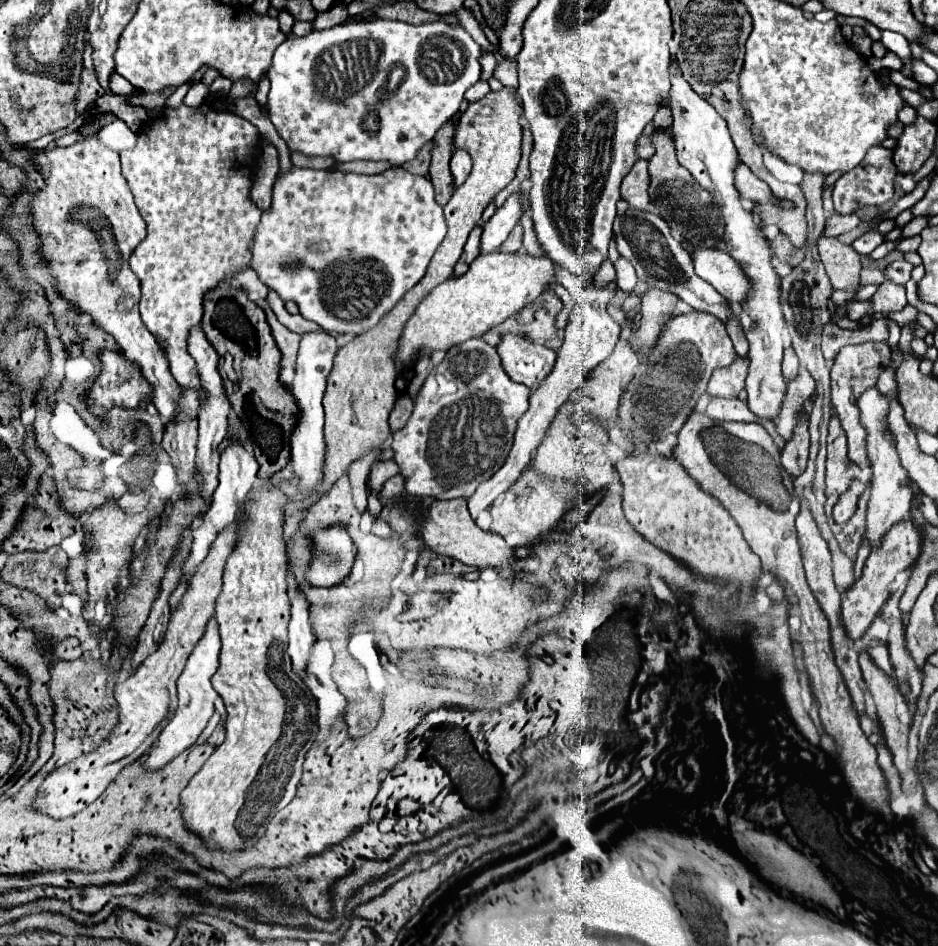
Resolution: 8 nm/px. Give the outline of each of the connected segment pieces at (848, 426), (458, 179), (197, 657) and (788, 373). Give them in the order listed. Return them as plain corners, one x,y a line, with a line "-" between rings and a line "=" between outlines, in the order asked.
868,341
868,343
858,343
858,345
850,345
850,347
842,347
832,363
832,369
830,369
830,385
832,385
832,405
838,413
838,419
842,423
842,429
846,431
846,437
848,437
848,457
850,461
858,463
860,467
868,467
870,461
866,457
866,431
862,429
860,425
860,419
858,419
858,407
856,407
856,399
858,395
872,387
880,373
888,367
888,361
890,361
890,355
888,355
888,349
886,349
886,343
880,343
880,341
=
456,149
454,155
452,155
452,161
450,161
450,171
452,171
452,177
454,177
454,187
460,187
468,179
470,169
472,169
470,155
466,151
462,151
462,149
=
210,619
206,623
204,635
200,637
200,643
196,643
194,651
190,653
186,667
178,679
178,709
174,719
162,729
158,741
152,745
152,749
146,755
144,767
146,769
160,769
166,763
170,763
178,753
182,753
184,749
188,749
192,743
196,743
198,735
202,733
202,729
206,727
208,719
214,713
214,701
218,699
216,689
212,687
212,675
218,669
218,653
220,653
220,635
218,635
218,623
214,619
=
788,347
788,351
784,351
784,361
782,361
782,375
784,375
784,379
796,377
798,369
800,369
800,363
796,359
796,353
792,351
792,347

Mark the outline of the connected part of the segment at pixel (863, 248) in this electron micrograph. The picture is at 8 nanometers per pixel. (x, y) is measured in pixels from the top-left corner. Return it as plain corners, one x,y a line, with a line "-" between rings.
870,231
870,233
866,233
866,235
862,235
862,237
858,237
854,243
852,243
852,247
856,249
856,253
872,253
878,245
882,245
884,243
884,239
886,239
886,235
884,233
880,233
880,231

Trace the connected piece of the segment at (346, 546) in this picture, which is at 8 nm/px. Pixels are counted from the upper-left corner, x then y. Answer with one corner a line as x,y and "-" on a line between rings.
330,527
316,533
312,551
312,569
306,573
310,585
344,583
354,565
354,545
342,527

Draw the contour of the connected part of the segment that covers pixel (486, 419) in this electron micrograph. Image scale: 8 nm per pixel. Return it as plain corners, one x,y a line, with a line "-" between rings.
482,337
468,339
468,343
462,343
460,349
450,349
444,361
438,365
436,373
442,373
448,379
456,381
458,391
454,395
444,395
432,403
430,381
422,387
420,395
414,401
414,411
406,427
392,435
394,459
400,465
400,475
406,477
406,491
410,495
432,497
432,499
454,499
454,497
468,499
472,497
472,493
480,483
484,483
504,465
508,451
512,447
516,423
528,409
530,389
522,383
512,381
506,375
496,347
488,345

